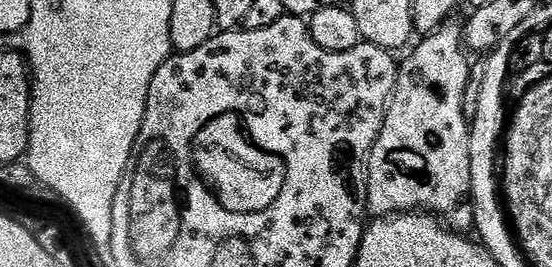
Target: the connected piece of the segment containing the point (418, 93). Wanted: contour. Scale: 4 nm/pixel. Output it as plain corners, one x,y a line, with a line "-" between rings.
449,20
420,43
417,41
411,47
412,55
399,63
396,87
384,117
384,127
368,158
368,210
376,216
427,212
439,216
445,227
456,232
468,232
475,227
476,207
470,197
470,121
463,115
470,54
463,40
461,23

